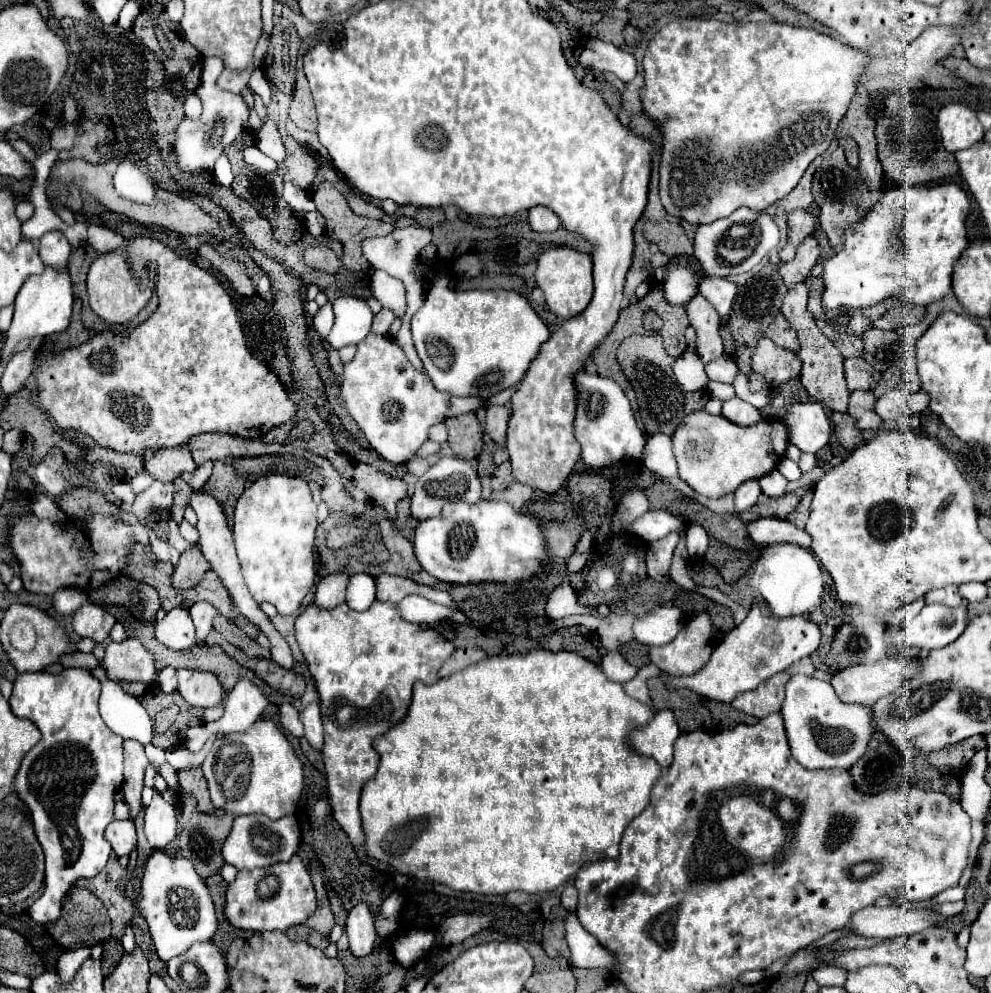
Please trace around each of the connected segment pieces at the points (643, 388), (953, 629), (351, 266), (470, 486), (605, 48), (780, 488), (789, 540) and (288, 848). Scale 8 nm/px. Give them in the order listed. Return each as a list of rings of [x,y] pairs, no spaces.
[[[659,334],[625,338],[617,350],[617,360],[619,360],[627,380],[631,382],[631,386],[637,392],[641,420],[643,420],[647,434],[661,432],[661,434],[673,436],[673,430],[683,420],[683,416],[687,416],[689,412],[703,410],[707,400],[711,398],[711,394],[707,390],[697,390],[697,392],[683,392],[681,390],[681,386],[675,382],[675,376],[673,376],[673,362],[675,360],[665,352]]]
[[[925,604],[923,610],[913,618],[901,622],[899,630],[893,634],[893,644],[917,646],[921,650],[935,650],[955,642],[967,626],[965,606],[945,606],[945,604]]]
[[[323,181],[318,189],[313,193],[313,200],[316,204],[317,210],[325,216],[326,229],[325,232],[339,240],[343,244],[343,266],[347,270],[357,270],[357,272],[365,272],[367,264],[365,258],[361,258],[361,238],[371,238],[371,236],[383,236],[389,234],[395,226],[387,224],[383,220],[371,220],[371,218],[363,218],[353,214],[353,210],[349,208],[345,196],[336,189],[329,181]]]
[[[441,458],[437,464],[433,464],[415,484],[415,492],[411,496],[411,514],[417,520],[431,518],[441,514],[441,508],[449,500],[467,500],[467,502],[479,502],[481,498],[481,480],[473,468],[471,462],[463,458]]]
[[[591,38],[587,40],[579,62],[585,70],[591,72],[613,72],[623,82],[629,82],[637,74],[637,62],[633,54],[627,54],[613,44]]]
[[[771,470],[769,474],[761,476],[757,482],[761,486],[761,492],[767,494],[767,496],[781,496],[781,494],[785,494],[787,480],[777,470]]]
[[[757,520],[747,524],[749,536],[763,546],[769,544],[799,544],[801,548],[809,548],[809,534],[805,530],[757,530]]]
[[[247,814],[237,816],[233,822],[233,828],[229,832],[229,838],[223,844],[223,858],[227,864],[235,866],[237,870],[253,870],[253,868],[265,868],[277,862],[287,862],[299,846],[301,834],[299,824],[295,816],[283,816],[281,820],[271,820],[263,814]]]

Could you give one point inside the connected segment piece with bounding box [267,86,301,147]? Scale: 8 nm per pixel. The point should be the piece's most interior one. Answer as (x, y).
(278, 112)

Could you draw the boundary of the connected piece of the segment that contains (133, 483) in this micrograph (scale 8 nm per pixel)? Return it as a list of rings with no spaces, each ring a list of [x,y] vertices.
[[[143,466],[142,472],[135,478],[131,479],[129,484],[132,490],[135,490],[135,492],[141,492],[141,490],[145,490],[153,484],[153,480],[155,480],[155,478],[153,478],[151,474],[147,474]]]

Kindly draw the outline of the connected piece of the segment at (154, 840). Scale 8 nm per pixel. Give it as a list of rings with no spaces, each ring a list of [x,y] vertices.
[[[155,792],[153,802],[145,808],[145,834],[149,844],[165,848],[175,838],[175,824],[175,808]]]

